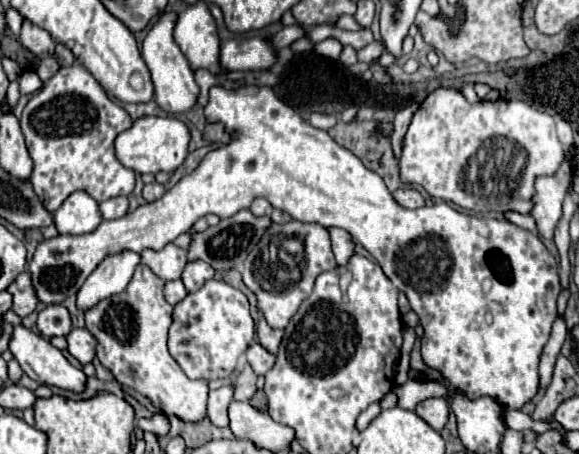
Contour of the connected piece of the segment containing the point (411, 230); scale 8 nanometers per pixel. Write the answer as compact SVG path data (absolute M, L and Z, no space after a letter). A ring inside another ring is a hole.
M213 86L209 90L209 104L205 106L209 122L223 122L227 132L237 132L231 144L209 152L199 168L181 178L163 198L139 206L135 212L119 220L103 220L95 232L81 236L55 236L41 240L33 260L27 268L37 294L43 304L63 304L65 298L77 294L85 278L107 256L121 250L141 252L145 248L161 250L179 234L187 232L193 222L205 214L229 218L243 208L249 208L253 198L267 198L273 208L291 214L299 222L317 222L325 228L337 226L347 230L383 268L385 276L405 292L413 312L425 330L421 338L423 362L439 370L449 388L465 394L469 400L489 396L497 400L505 412L523 408L539 388L537 364L543 346L549 340L551 326L557 320L555 300L561 292L557 262L541 242L537 232L523 230L507 220L477 218L453 210L449 204L433 204L417 210L399 206L387 192L379 174L365 168L361 160L339 146L325 130L307 124L297 112L283 104L267 86L245 86L239 90L225 90Z

